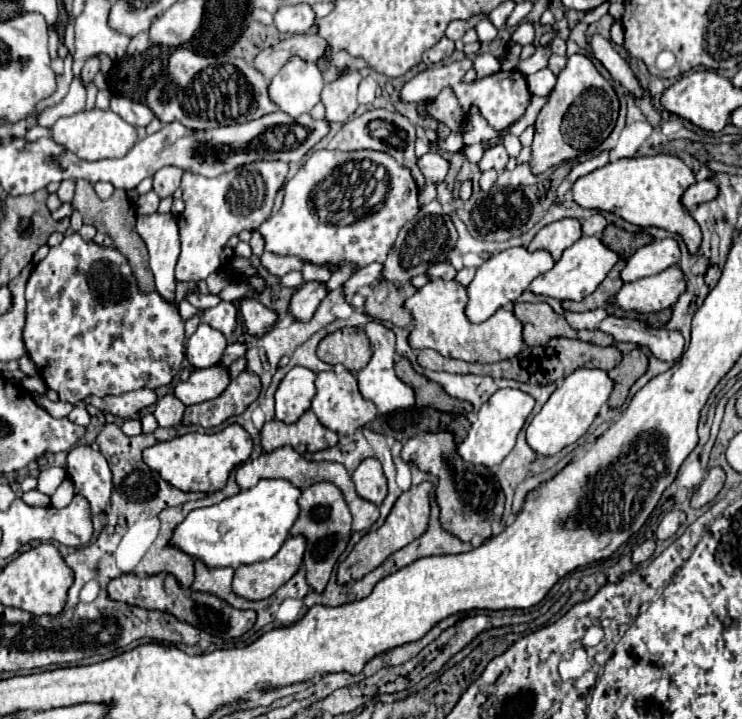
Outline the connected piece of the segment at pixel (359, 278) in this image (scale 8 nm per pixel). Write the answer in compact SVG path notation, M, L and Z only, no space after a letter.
M378 262L360 268L360 270L344 284L344 294L346 294L346 298L350 300L350 298L356 294L356 290L362 288L362 286L372 286L372 288L378 286L378 284L380 284L380 270L382 270L382 268L384 268L384 266L378 264Z

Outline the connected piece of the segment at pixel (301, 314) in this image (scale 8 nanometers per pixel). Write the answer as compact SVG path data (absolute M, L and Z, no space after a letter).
M326 282L304 284L302 288L296 290L296 294L290 300L290 314L300 322L308 322L314 316L320 302L326 298L326 294L328 294Z

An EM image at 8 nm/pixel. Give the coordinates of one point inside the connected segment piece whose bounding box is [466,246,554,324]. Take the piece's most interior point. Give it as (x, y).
(500, 280)

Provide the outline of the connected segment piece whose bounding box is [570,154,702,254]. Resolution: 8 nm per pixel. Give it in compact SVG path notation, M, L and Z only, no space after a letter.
M658 154L608 162L606 166L578 178L570 192L574 202L582 208L612 212L636 226L656 226L668 232L676 232L686 242L688 252L696 254L700 250L702 232L692 214L682 206L682 194L694 182L694 172L678 156Z

